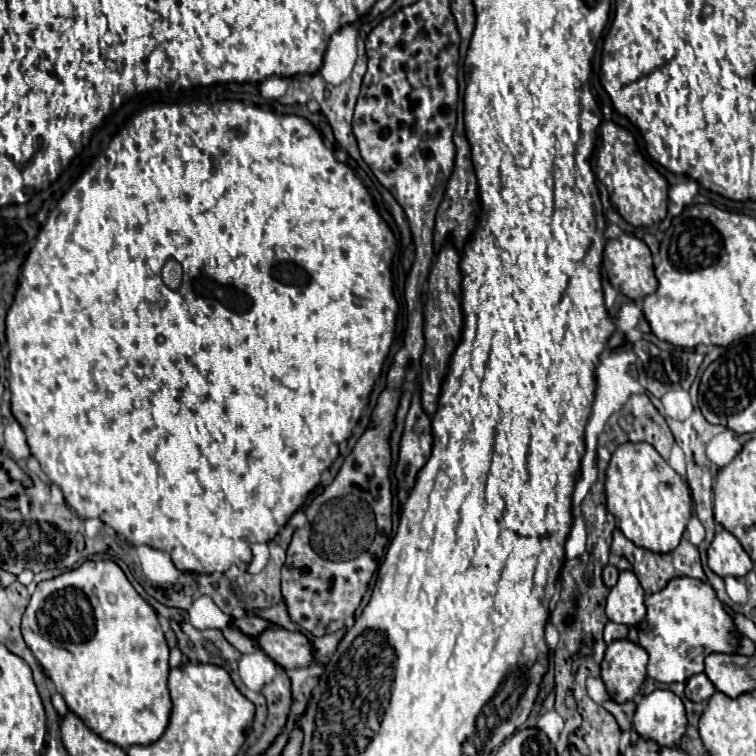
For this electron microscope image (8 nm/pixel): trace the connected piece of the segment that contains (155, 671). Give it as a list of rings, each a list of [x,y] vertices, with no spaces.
[[[84,561],[78,569],[42,581],[22,617],[22,637],[30,651],[36,649],[34,657],[52,679],[56,691],[64,697],[68,709],[98,737],[122,749],[132,745],[150,745],[162,737],[172,709],[166,687],[170,649],[156,611],[136,593],[124,571],[114,561]]]

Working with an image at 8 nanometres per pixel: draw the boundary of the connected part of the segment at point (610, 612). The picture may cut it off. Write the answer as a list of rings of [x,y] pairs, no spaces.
[[[622,571],[618,583],[610,589],[606,617],[612,623],[622,623],[628,627],[638,625],[646,617],[644,589],[632,571]]]

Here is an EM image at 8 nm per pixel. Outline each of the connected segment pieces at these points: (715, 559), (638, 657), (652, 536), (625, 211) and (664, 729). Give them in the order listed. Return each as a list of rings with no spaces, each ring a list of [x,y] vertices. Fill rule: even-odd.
[[[718,525],[716,537],[708,549],[708,567],[720,577],[744,577],[752,569],[752,559],[738,539]]]
[[[620,639],[606,647],[602,661],[602,681],[612,701],[628,703],[640,691],[646,679],[648,655],[642,647],[628,639]]]
[[[624,443],[614,451],[606,471],[606,499],[608,511],[616,517],[618,529],[626,535],[626,539],[630,539],[636,547],[660,555],[670,553],[680,545],[680,539],[686,531],[686,523],[692,517],[692,497],[686,481],[648,443]]]
[[[604,123],[600,127],[600,149],[596,157],[596,177],[606,185],[610,201],[616,205],[618,213],[626,223],[634,227],[650,227],[666,217],[668,207],[668,181],[638,153],[636,139],[622,127],[614,123]]]
[[[652,691],[642,699],[634,715],[634,729],[640,737],[664,747],[676,747],[686,731],[686,711],[672,691]]]

